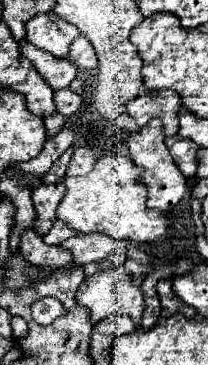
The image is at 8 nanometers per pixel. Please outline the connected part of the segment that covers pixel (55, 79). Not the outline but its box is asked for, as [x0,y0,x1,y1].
[20,41,78,91]

